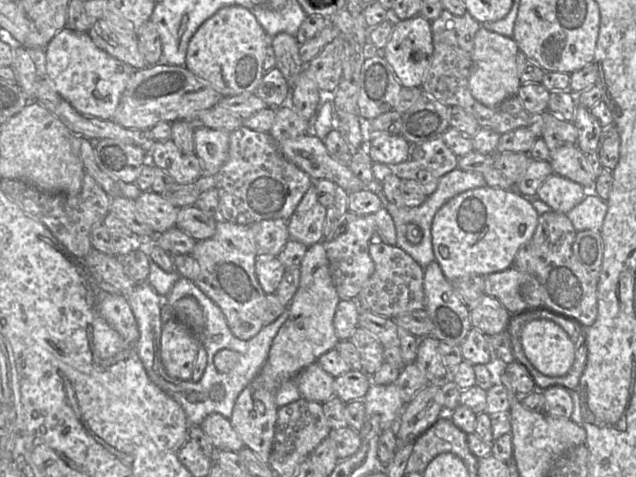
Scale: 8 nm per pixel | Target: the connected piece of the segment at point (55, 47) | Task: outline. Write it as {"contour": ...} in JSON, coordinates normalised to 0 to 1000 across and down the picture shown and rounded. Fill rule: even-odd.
{"contour":[[[107,59],[79,84],[71,113],[75,164],[115,226],[135,243],[176,252],[211,143],[157,103],[135,67]]]}

